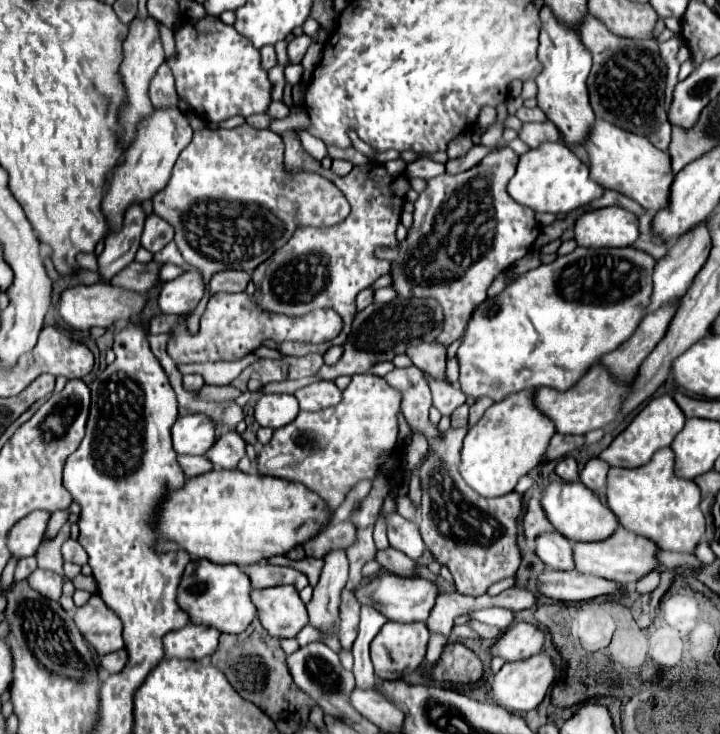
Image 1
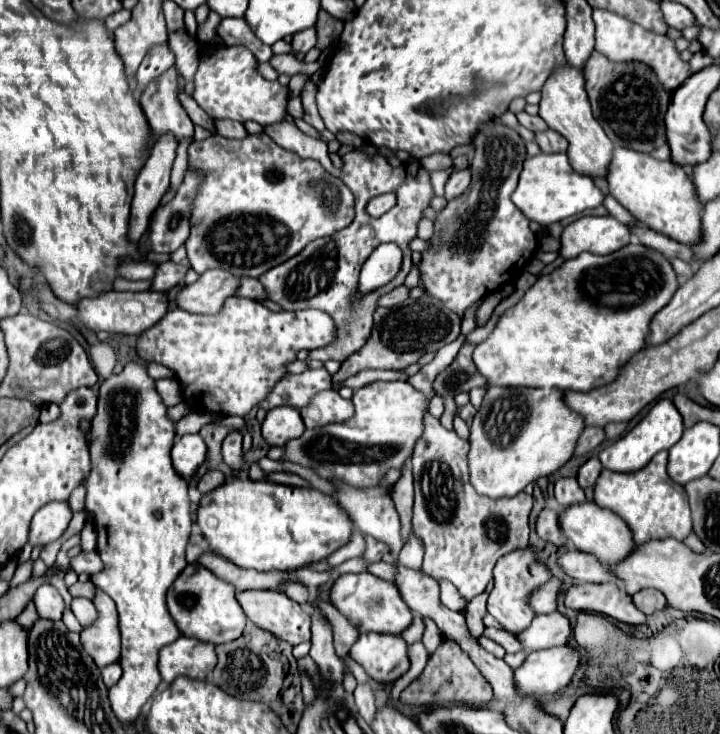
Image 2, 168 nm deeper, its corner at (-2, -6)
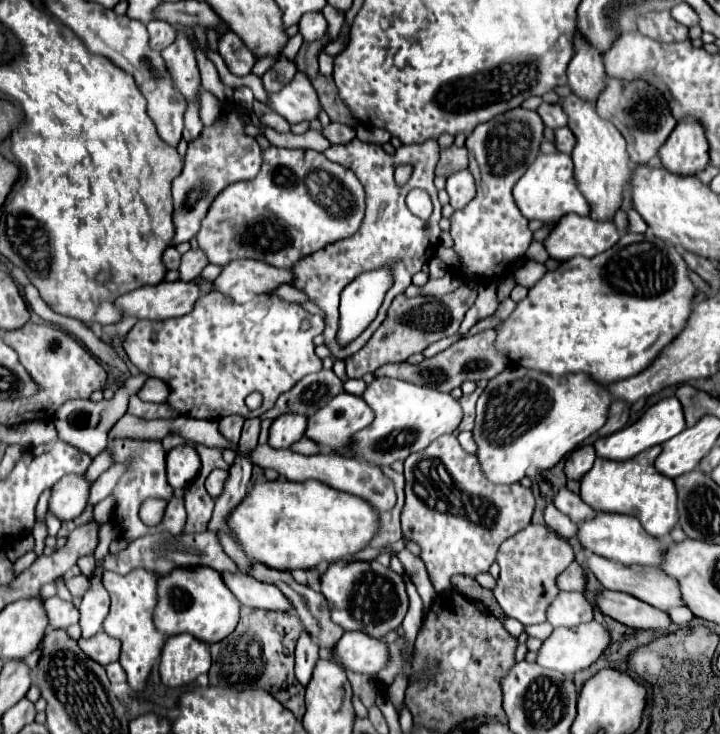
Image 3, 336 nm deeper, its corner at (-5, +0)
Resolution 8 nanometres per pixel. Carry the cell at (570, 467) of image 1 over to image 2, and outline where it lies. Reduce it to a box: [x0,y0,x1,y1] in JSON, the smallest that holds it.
[554,477,586,507]

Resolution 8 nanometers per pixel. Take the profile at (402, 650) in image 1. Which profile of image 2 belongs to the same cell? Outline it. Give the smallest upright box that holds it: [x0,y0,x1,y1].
[350,633,410,683]

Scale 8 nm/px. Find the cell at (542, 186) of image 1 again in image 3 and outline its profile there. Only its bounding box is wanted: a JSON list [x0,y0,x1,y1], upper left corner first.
[513,153,589,223]

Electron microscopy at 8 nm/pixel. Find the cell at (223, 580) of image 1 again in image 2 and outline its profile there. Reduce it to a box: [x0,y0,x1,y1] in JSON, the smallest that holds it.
[168,563,248,645]

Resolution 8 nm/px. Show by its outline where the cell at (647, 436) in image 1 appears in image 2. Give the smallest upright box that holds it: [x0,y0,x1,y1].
[598,399,684,473]

